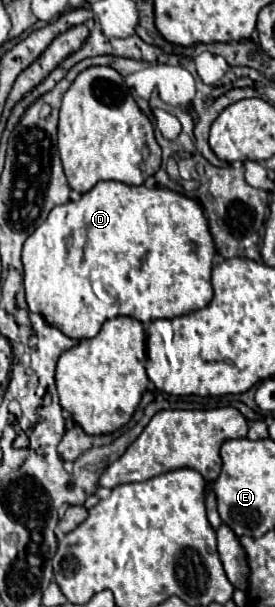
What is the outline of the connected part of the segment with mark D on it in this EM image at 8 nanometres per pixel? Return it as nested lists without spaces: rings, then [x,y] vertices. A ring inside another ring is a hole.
[[[99,181],[91,191],[83,193],[79,201],[69,201],[65,205],[57,205],[47,221],[35,229],[35,233],[29,235],[29,239],[23,245],[23,267],[25,267],[25,293],[27,293],[27,305],[29,311],[41,313],[47,321],[61,329],[67,337],[71,339],[89,339],[95,337],[101,331],[101,325],[107,319],[113,319],[117,315],[127,315],[133,317],[141,323],[149,323],[155,319],[171,319],[177,315],[185,315],[197,309],[203,309],[211,299],[213,299],[213,287],[211,287],[211,267],[213,267],[213,255],[216,254],[215,245],[213,245],[213,236],[207,225],[207,219],[199,207],[197,201],[183,197],[179,193],[173,193],[169,189],[147,189],[147,187],[131,187],[123,185],[119,181]]]

